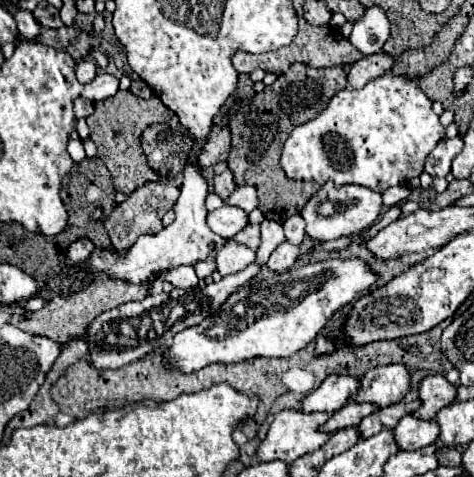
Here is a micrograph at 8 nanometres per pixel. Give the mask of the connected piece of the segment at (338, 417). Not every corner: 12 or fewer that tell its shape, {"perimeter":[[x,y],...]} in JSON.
{"perimeter":[[347,403],[319,431],[357,427],[377,411],[371,403]]}

